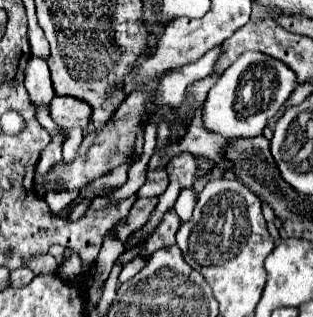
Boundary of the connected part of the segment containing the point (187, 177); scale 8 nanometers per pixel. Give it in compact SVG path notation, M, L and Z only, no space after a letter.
M181 153L181 155L177 155L175 159L171 159L169 165L167 165L167 175L169 175L169 187L167 187L167 191L161 195L157 209L153 211L149 223L147 223L143 229L139 229L139 231L129 239L127 245L133 245L139 237L149 237L149 235L155 231L155 227L161 223L163 215L175 205L175 201L177 201L177 197L179 197L179 193L181 193L183 187L185 187L185 189L187 189L187 187L195 187L197 191L201 191L201 189L205 187L205 179L197 179L197 177L195 177L195 157L193 157L191 153Z

